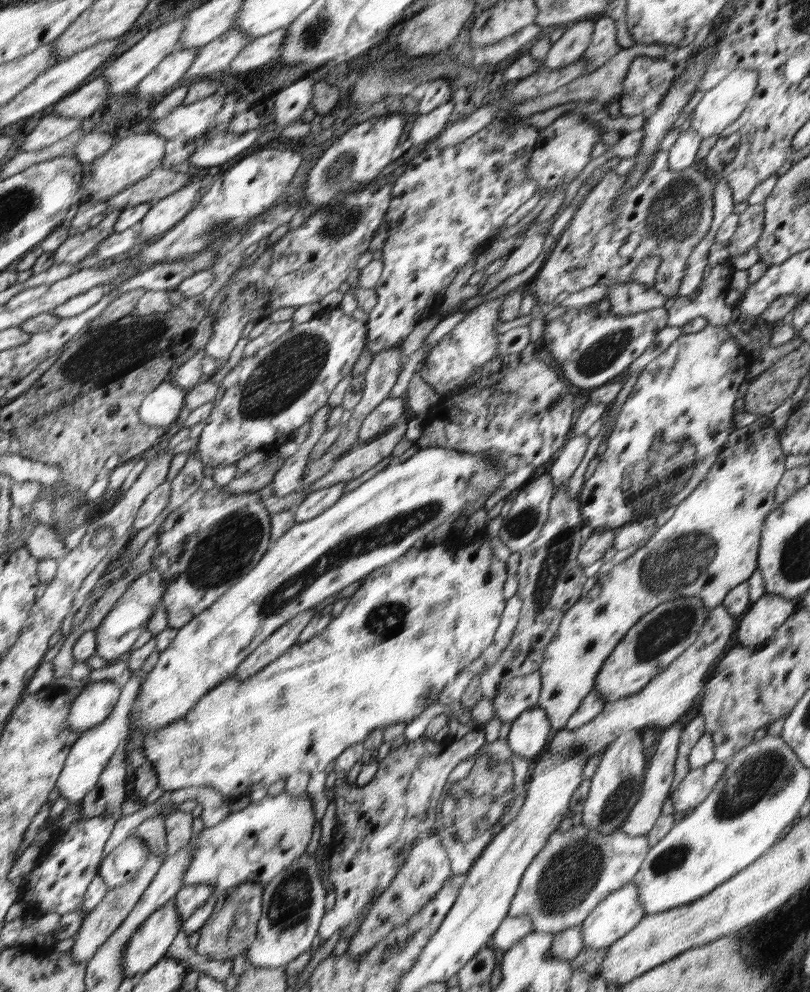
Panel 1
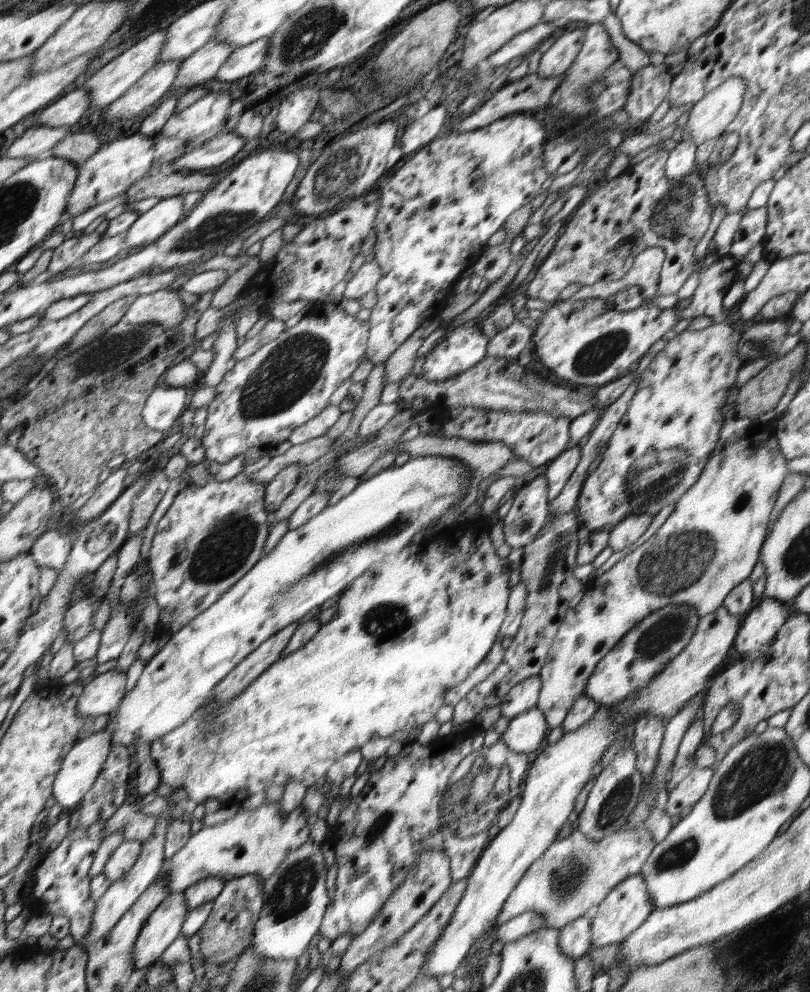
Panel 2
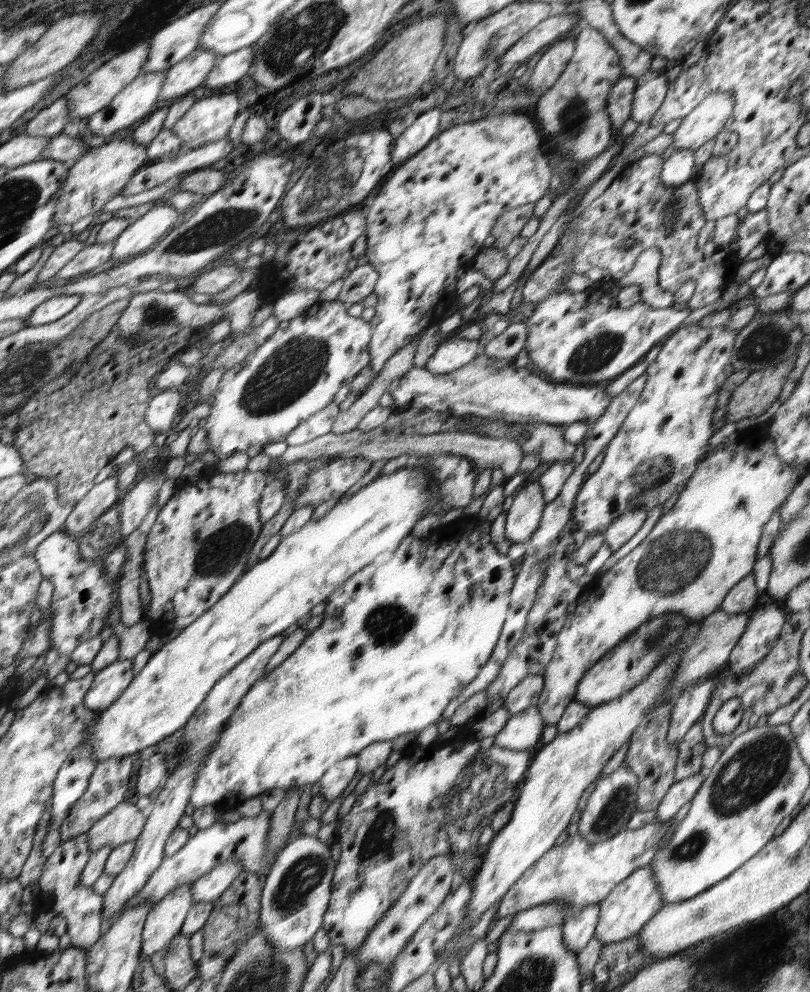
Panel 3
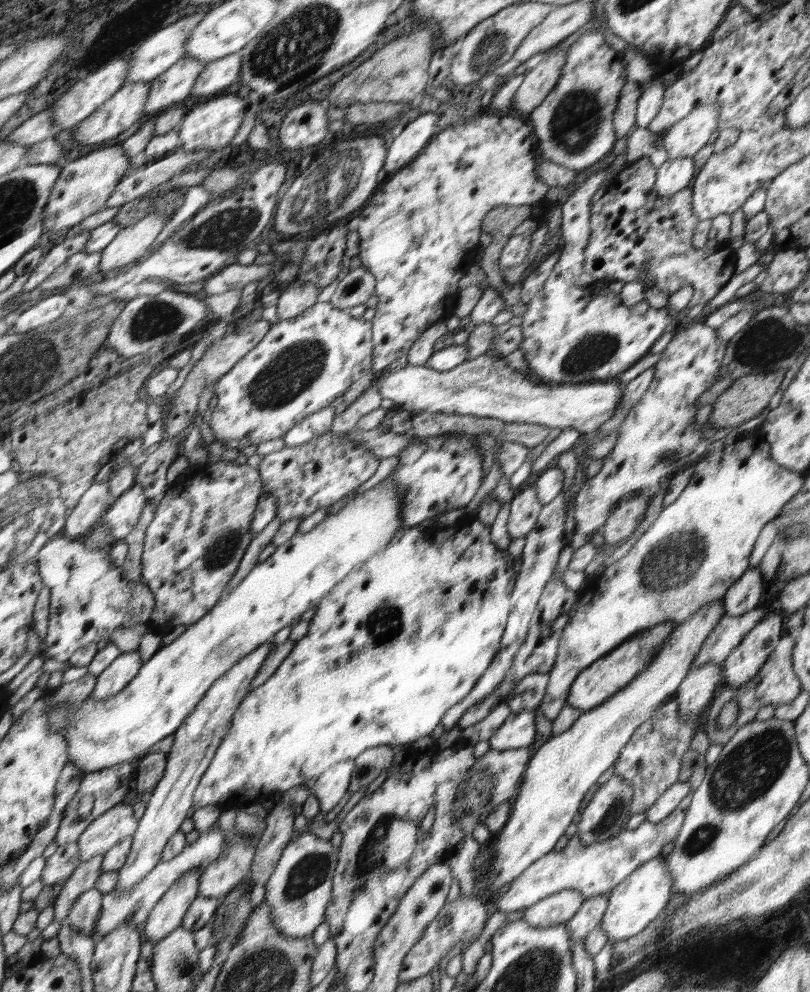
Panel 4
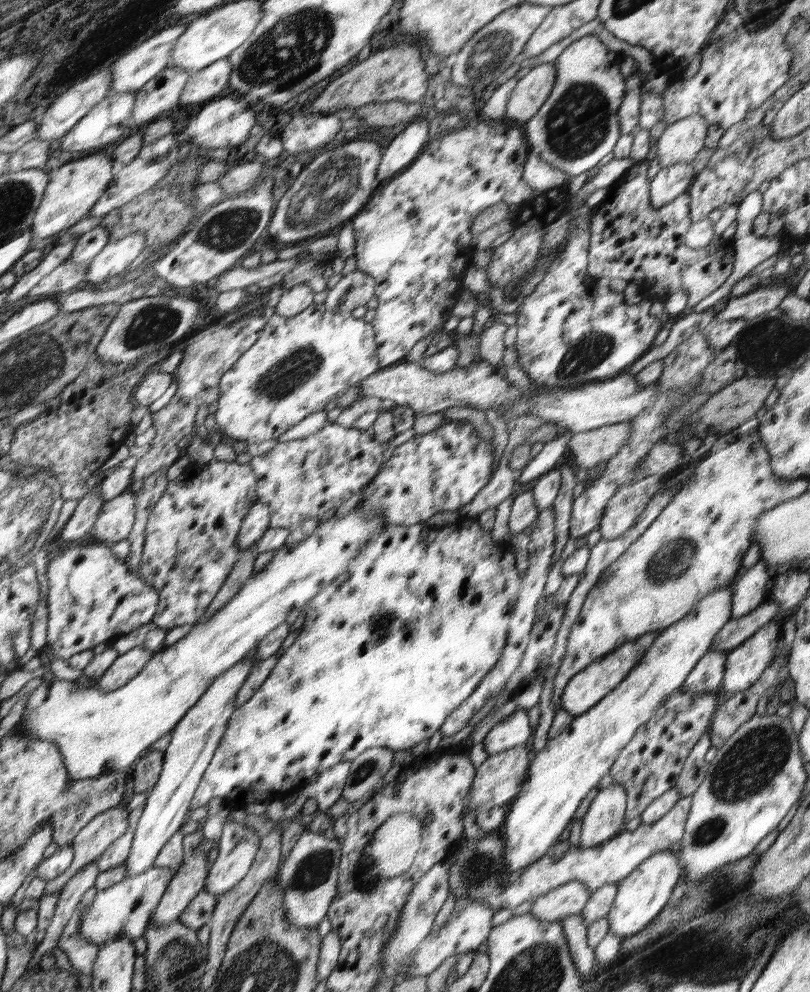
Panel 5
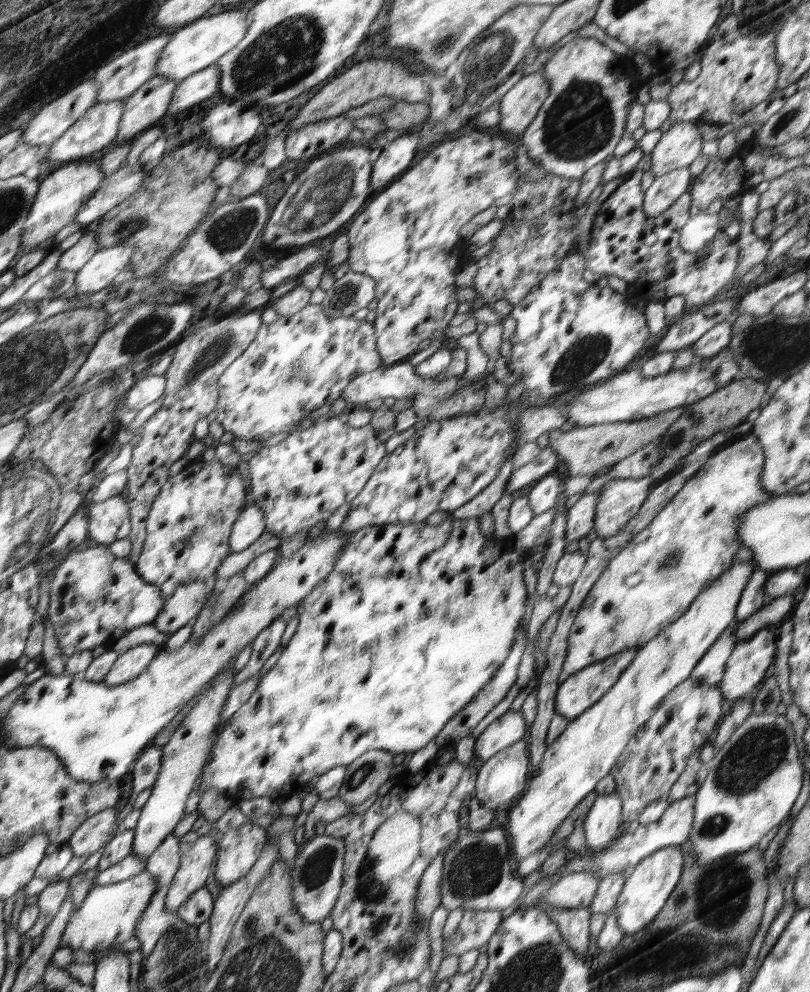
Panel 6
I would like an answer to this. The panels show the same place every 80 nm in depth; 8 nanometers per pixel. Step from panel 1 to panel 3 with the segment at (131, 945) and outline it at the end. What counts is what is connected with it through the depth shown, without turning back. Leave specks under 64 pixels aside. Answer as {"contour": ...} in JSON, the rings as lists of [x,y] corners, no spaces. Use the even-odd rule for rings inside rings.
{"contour":[[[188,883],[177,886],[150,909],[141,934],[141,960],[164,949],[181,932],[181,926],[193,905],[193,890]]]}

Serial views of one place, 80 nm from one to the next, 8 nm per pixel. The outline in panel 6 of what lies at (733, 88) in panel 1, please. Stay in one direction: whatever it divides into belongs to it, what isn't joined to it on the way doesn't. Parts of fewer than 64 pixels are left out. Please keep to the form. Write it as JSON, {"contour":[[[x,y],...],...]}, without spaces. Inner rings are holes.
{"contour":[[[678,121],[663,132],[651,152],[651,170],[655,177],[677,168],[690,166],[701,153],[701,133],[698,122]]]}

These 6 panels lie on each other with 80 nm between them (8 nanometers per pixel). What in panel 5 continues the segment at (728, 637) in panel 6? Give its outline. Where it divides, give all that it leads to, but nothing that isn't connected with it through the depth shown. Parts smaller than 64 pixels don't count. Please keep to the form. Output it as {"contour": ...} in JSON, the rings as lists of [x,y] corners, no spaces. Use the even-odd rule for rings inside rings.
{"contour":[[[726,651],[706,653],[683,682],[682,688],[685,693],[720,692],[726,667],[726,658]]]}

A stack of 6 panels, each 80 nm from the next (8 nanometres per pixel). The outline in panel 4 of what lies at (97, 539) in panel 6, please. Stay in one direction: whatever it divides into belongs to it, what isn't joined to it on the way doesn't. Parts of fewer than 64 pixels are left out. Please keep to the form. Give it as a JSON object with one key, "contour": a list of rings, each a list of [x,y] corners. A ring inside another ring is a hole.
{"contour":[[[134,484],[124,494],[110,504],[101,518],[104,527],[108,527],[110,535],[116,542],[123,541],[135,528],[142,508],[144,508],[143,486]]]}

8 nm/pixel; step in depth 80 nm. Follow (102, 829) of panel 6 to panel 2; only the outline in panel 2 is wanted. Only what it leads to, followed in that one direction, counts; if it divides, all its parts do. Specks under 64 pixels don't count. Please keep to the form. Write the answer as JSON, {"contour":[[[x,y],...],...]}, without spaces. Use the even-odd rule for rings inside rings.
{"contour":[[[122,804],[110,818],[105,820],[105,832],[108,835],[114,832],[124,834],[123,840],[145,840],[152,834],[157,817],[142,814],[139,808],[132,804]]]}

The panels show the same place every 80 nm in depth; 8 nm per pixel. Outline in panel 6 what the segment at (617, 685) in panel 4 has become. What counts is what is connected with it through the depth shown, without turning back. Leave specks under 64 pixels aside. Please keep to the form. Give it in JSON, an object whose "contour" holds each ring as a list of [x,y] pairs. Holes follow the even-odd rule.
{"contour":[[[637,646],[624,653],[615,654],[614,658],[606,658],[605,661],[595,663],[594,666],[588,666],[586,670],[582,670],[582,674],[574,674],[574,678],[570,678],[570,682],[560,683],[555,696],[555,713],[571,720],[580,717],[586,709],[592,708],[609,692],[610,688],[616,684],[617,678],[620,678],[634,662],[637,658],[636,654],[640,652],[640,647]]]}

